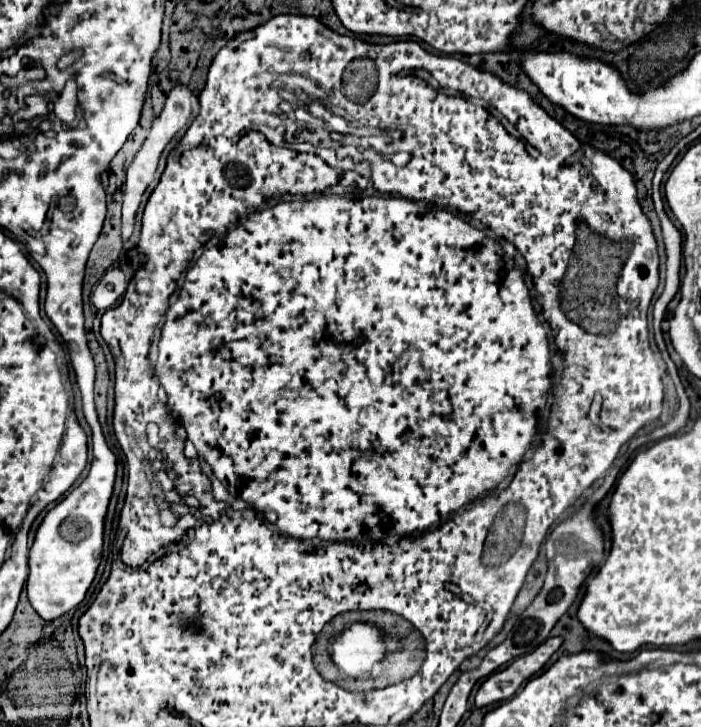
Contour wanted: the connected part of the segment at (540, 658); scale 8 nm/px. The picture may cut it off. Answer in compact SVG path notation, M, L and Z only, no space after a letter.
M552 637L546 643L542 643L536 651L532 651L530 655L518 657L508 667L492 673L480 685L480 689L476 693L476 707L480 709L480 707L492 705L492 703L510 699L524 681L528 681L534 673L538 673L548 663L552 653L560 645L562 645L562 637Z

